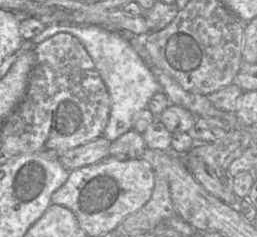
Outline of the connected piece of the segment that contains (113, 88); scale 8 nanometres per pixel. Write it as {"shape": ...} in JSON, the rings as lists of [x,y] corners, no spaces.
{"shape":[[[49,24],[31,41],[36,46],[59,33],[71,34],[83,44],[106,85],[111,105],[109,121],[102,137],[110,142],[116,140],[132,129],[134,115],[147,109],[149,100],[159,92],[160,84],[126,36],[120,32],[110,31],[97,25]]]}

